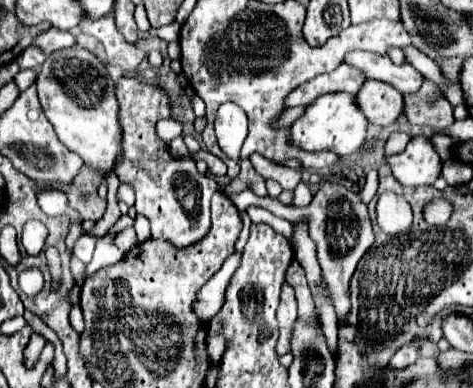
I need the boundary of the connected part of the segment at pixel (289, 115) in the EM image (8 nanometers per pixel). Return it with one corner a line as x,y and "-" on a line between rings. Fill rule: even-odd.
304,106
286,109
282,115
272,123
272,127
274,127
274,129
290,127
296,119
304,114
304,112

